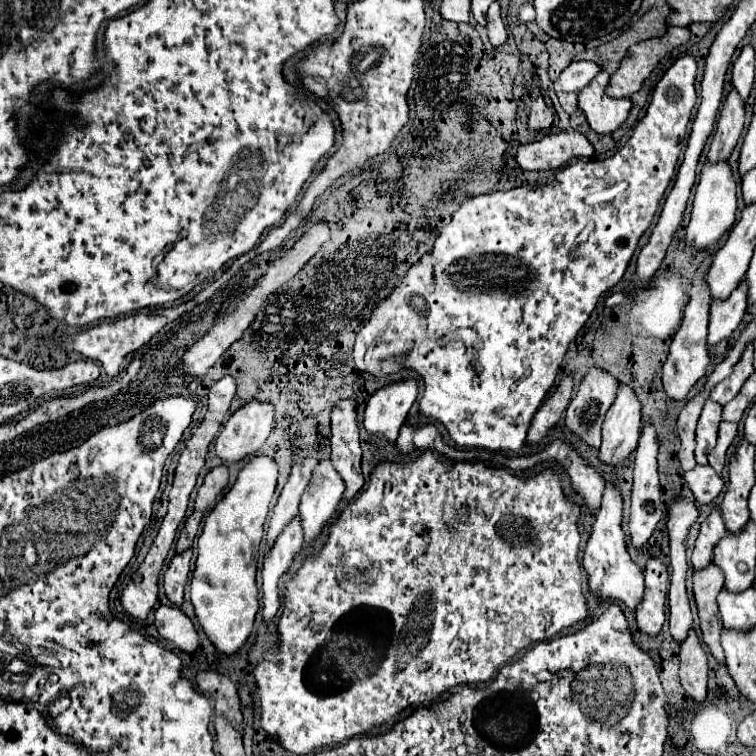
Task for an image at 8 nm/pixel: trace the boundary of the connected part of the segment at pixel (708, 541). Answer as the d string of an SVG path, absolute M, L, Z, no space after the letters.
M712 509L712 513L700 525L700 531L694 543L694 551L692 551L694 569L702 569L712 561L712 549L724 537L724 533L726 533L726 525L722 521L722 513L720 509Z

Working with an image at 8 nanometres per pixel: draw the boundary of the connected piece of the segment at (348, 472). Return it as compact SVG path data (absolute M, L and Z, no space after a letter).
M338 399L332 409L332 463L336 471L346 481L344 499L352 499L364 485L364 475L360 469L362 449L358 435L358 417L356 417L356 399Z

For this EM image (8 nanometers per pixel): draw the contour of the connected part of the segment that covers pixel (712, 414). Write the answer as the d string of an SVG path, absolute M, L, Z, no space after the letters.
M706 401L702 415L698 419L698 427L696 427L696 463L706 465L708 463L708 453L714 449L716 439L718 439L718 423L722 421L722 405L718 405L716 401Z

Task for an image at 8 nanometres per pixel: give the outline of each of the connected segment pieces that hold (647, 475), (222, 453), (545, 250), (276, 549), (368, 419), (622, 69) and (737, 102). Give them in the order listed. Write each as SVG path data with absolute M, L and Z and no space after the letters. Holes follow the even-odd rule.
M652 423L642 425L638 447L636 447L636 463L634 463L634 487L632 487L632 509L630 509L630 537L636 547L642 547L654 533L656 523L662 519L662 501L660 501L660 481L658 481L658 455L660 443L656 439L656 427Z
M246 403L230 415L222 433L216 439L216 455L226 461L240 461L258 451L268 439L274 423L272 403Z
M682 55L678 57L672 67L662 75L662 79L658 81L650 105L646 109L646 115L638 121L632 137L628 139L628 143L610 159L604 161L572 161L570 165L566 165L564 169L556 171L552 181L548 181L546 185L524 185L524 187L516 187L516 189L508 189L508 191L496 191L496 193L488 193L488 195L478 195L478 197L470 197L464 199L460 203L460 209L452 213L452 219L448 225L442 227L438 239L434 241L430 253L424 253L420 257L420 261L416 261L406 275L402 277L402 281L392 289L392 293L378 301L372 317L368 319L368 323L362 327L362 331L356 337L354 343L354 361L356 367L360 371L370 371L376 377L382 375L390 375L400 371L402 367L410 367L416 371L416 375L424 381L424 395L420 399L420 411L424 415L424 421L440 421L444 423L444 427L450 431L450 437L456 445L460 447L484 447L490 451L516 451L519 452L525 444L526 433L530 427L530 421L534 417L534 413L538 411L538 407L542 405L548 389L554 385L556 375L558 375L558 367L568 351L570 341L578 335L578 331L582 329L582 325L588 321L590 313L594 311L598 299L610 291L624 275L636 247L638 247L638 239L642 237L642 233L650 227L654 213L658 209L658 203L676 171L676 163L678 163L678 155L682 149L682 141L692 117L692 109L696 105L696 57L692 55ZM588 197L606 197L606 201L598 201L596 205L588 205ZM396 357L406 357L400 363L394 365L402 365L402 367L380 367L378 361L386 361L386 359L396 359ZM516 381L516 389L512 393L512 383ZM464 419L472 419L474 429L470 433L462 433L458 429L460 421Z
M300 513L294 517L294 521L290 521L290 525L286 525L286 529L282 529L282 533L276 537L272 549L270 549L270 557L264 559L264 569L262 569L262 577L264 577L264 621L272 621L278 607L280 607L280 577L290 569L290 563L294 561L294 557L298 557L300 549L302 549L302 525L300 525Z
M404 379L380 387L372 393L364 413L364 427L368 433L382 433L388 441L396 441L406 415L416 401L418 381Z
M668 27L662 37L646 39L638 45L632 45L626 57L622 59L622 65L618 67L618 71L610 77L606 95L616 99L634 95L642 87L644 79L658 65L658 61L674 47L686 43L688 37L690 37L690 31L686 27Z
M732 89L722 105L718 125L710 143L708 159L714 161L726 161L732 153L732 149L738 143L738 137L744 129L744 101L738 97L738 91Z

